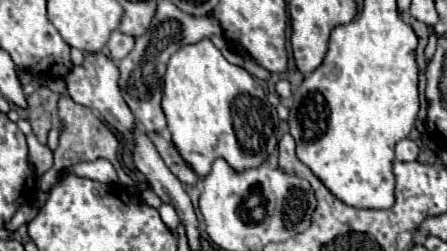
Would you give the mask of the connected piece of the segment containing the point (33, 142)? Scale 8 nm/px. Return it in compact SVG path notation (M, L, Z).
M19 120L19 128L21 128L21 130L25 132L25 136L27 136L29 160L31 160L31 164L35 166L35 172L37 172L37 174L43 174L43 172L41 172L41 166L47 168L47 166L51 166L51 162L53 162L53 154L51 154L49 146L41 146L41 144L37 142L35 134L31 132L31 126L27 126L25 120Z

